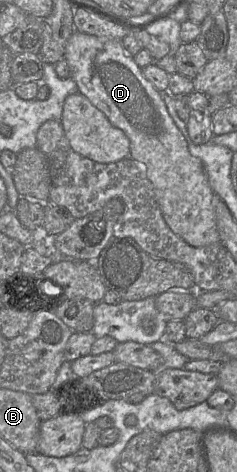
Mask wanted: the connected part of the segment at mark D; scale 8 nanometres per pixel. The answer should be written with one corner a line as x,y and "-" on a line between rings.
74,31
65,47
66,60
78,92
99,109
110,123
121,129
130,140
130,158
141,163
153,185
162,216
170,229
194,247
220,243
212,200
214,192
209,184
202,161
188,150
188,144
168,113
161,92
148,81
134,58
127,54
120,40
99,38

